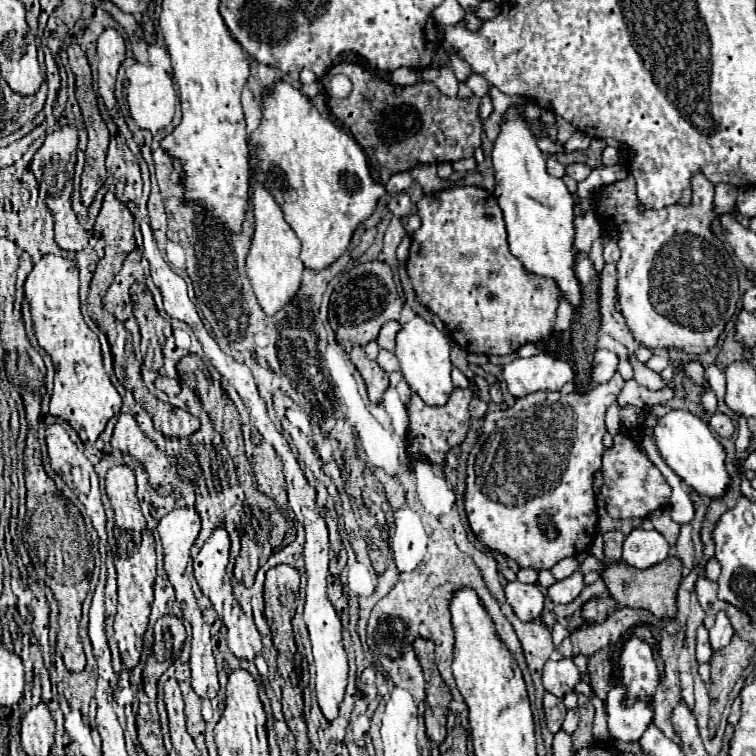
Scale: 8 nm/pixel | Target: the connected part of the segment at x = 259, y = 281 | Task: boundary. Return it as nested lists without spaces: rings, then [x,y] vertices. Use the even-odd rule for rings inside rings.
[[[257,184],[253,192],[253,212],[255,212],[255,234],[247,256],[247,276],[251,280],[259,306],[267,316],[273,316],[277,310],[285,308],[301,288],[301,276],[305,270],[299,260],[301,246],[299,238],[295,238],[295,232],[287,226],[283,212],[279,210],[279,204],[271,198],[271,194],[267,194],[265,186]]]

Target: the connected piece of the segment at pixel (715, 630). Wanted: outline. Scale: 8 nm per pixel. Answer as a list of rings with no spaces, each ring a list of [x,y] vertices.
[[[717,612],[717,616],[715,616],[715,624],[713,624],[713,628],[709,630],[713,650],[719,650],[719,648],[727,646],[727,644],[731,642],[733,634],[735,634],[735,630],[733,630],[733,626],[731,626],[727,614],[725,614],[725,612]]]

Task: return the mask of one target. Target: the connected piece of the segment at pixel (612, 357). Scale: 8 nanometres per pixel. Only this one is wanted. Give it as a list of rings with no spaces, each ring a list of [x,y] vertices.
[[[597,350],[595,352],[595,364],[593,364],[593,382],[607,382],[611,374],[617,370],[617,354],[609,350]]]

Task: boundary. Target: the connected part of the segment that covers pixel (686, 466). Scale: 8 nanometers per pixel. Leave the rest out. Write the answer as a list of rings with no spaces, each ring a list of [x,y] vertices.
[[[671,410],[667,416],[659,418],[655,430],[655,444],[667,462],[667,466],[697,494],[709,496],[709,498],[723,498],[729,490],[731,478],[725,468],[725,448],[717,442],[713,432],[705,422],[701,422],[699,416],[691,414],[689,410]]]

